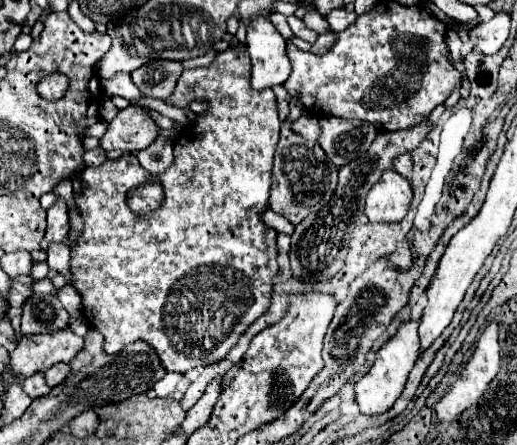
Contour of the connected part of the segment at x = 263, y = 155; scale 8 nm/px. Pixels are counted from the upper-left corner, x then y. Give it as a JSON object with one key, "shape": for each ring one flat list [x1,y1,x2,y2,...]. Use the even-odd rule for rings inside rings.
{"shape":[[236,45,236,47,228,47,226,51,218,53,218,57,212,61,212,65,208,67,198,67,198,69,188,69,186,73,180,75,178,83,173,93,165,99,167,105,186,108,192,101,200,100,208,103,208,109,204,113,200,113,192,123,186,125,186,129,182,131,180,137,176,137,174,141,174,161,172,165,160,173,160,175,152,175,148,173,136,159,136,155,132,153,124,153,120,159,116,161,104,161,98,167,88,167,80,173,80,183,82,183,82,193,74,193,74,201,76,207,84,219,84,231,82,235,76,239,76,243,70,245,70,281,68,285,72,285,78,295,82,297,82,311,86,321,90,321,92,327,96,327,102,335,104,335,104,351,112,353,112,351,122,351,128,343,134,343,138,339,144,339,146,343,154,345,158,357,162,357,162,363,168,371,178,371,178,373,186,373,192,367,198,365,212,365,220,359,226,357,226,353,238,343,238,337,254,323,256,317,260,317,264,311,268,311,270,307,270,297,272,297,272,285,274,285,274,277,278,275,278,249,276,249,276,231,270,229,262,219,260,213,264,209,268,209,266,201,270,195,270,183,272,183,272,157,274,157,274,149,278,145,278,137,280,137,280,119,278,119,278,109,276,109,276,97,272,89,262,89,256,91,250,85,250,57,246,53,244,45],[150,179,158,179,162,189,164,189,164,199,160,203,160,207,156,211,150,213,134,213,128,207,128,191,142,187,144,183,148,183]]}

